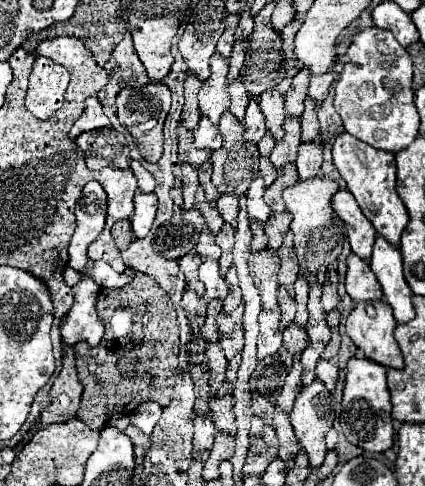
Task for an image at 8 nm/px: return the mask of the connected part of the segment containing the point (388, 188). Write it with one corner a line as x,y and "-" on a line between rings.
347,132
335,138
331,152
341,178
347,182
347,190
355,196
359,208
371,220
377,234
387,238
393,246
399,246
399,236
409,222
409,214
403,210
403,202
395,190
395,154
387,154
387,150
375,150

